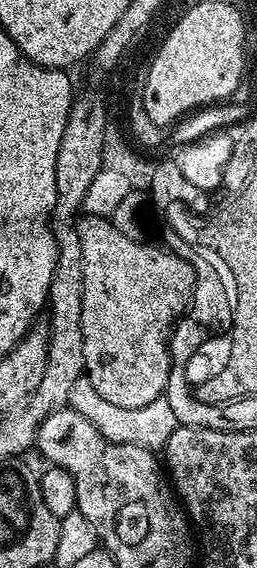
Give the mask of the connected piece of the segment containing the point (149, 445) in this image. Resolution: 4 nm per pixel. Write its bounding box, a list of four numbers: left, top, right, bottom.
[68,375,178,451]

